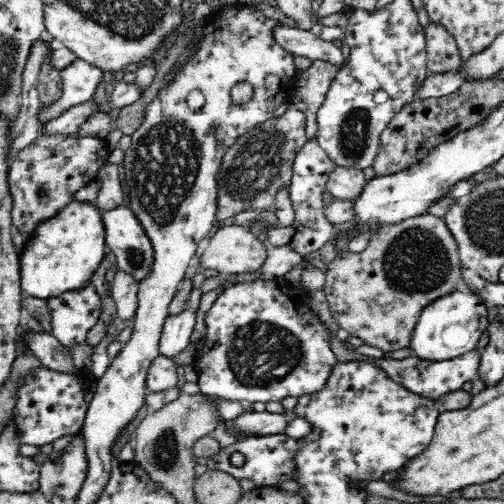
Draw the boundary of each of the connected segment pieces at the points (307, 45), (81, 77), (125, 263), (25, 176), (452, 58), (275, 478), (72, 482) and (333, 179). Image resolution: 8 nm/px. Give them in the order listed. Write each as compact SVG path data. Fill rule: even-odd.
M281 23L274 29L276 42L293 55L306 56L313 61L322 60L335 65L342 64L344 56L340 47L317 38L311 31L292 29Z
M76 59L62 72L61 94L48 106L38 106L38 121L44 124L64 114L72 106L88 102L94 94L94 88L102 80L102 69L89 62Z
M124 205L116 206L112 210L100 211L102 223L104 223L104 239L106 239L106 251L113 259L116 269L121 269L131 274L137 281L142 280L153 263L153 247L150 239L145 235L140 221L136 220L133 212Z
M60 135L58 136L46 136L46 138L36 138L36 141L33 144L30 144L24 148L17 154L10 164L10 171L8 172L8 185L10 193L10 197L12 197L12 210L11 210L11 219L14 228L20 231L24 235L28 235L34 230L34 226L38 225L40 222L44 222L44 220L48 220L48 218L52 218L56 212L60 212L69 202L72 202L72 196L76 191L79 191L82 187L86 186L86 184L98 180L99 171L102 166L109 162L108 157L110 155L110 150L107 148L104 140L99 138L92 138L88 136L88 138L68 138L68 135Z
M429 22L424 26L427 72L442 74L459 71L463 65L455 38L440 23Z
M280 433L270 436L240 437L238 442L233 445L222 448L215 456L208 459L208 468L210 470L222 470L236 478L249 478L256 485L264 487L272 487L277 482L286 482L292 480L294 474L294 452L298 449L300 441L298 439L289 438ZM234 452L240 452L244 455L244 464L238 468L230 464L230 455Z
M80 430L70 436L71 441L58 458L47 458L38 465L36 491L40 491L50 502L56 495L64 502L71 503L86 480L85 439Z
M335 166L328 178L325 190L330 192L335 200L352 200L360 195L366 182L363 169Z

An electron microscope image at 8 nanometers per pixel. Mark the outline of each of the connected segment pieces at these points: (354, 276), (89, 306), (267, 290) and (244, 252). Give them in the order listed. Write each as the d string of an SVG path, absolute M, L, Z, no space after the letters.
M429 212L419 217L403 220L395 225L380 227L371 237L368 248L360 254L349 250L327 264L325 282L322 290L328 302L331 317L339 328L349 336L361 338L366 346L379 348L385 354L393 350L408 347L410 334L416 326L420 313L437 298L446 296L456 290L456 284L462 282L461 261L456 239L443 218Z
M94 283L46 299L52 340L68 351L86 344L86 334L100 318L100 297Z
M279 278L234 283L224 288L204 316L204 342L196 346L198 358L192 366L200 392L220 399L266 403L289 396L298 398L324 388L338 360L328 345L328 331L308 307L308 300L302 287L291 287Z
M245 224L219 228L200 254L203 270L217 270L223 276L258 270L267 258L261 235Z

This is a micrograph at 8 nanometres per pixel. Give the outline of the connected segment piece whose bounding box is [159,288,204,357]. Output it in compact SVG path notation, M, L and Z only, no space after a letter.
M191 288L183 311L166 317L159 340L159 351L164 356L174 356L188 346L203 294L202 289Z

